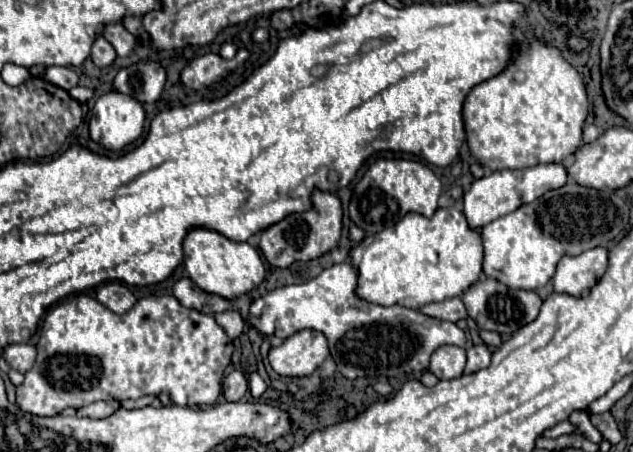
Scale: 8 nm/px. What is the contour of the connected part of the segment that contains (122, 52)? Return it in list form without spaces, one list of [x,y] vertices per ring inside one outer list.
[[[107,24],[103,28],[103,38],[115,48],[117,56],[129,56],[133,52],[133,48],[137,46],[137,38],[133,34],[129,34],[123,24]]]

